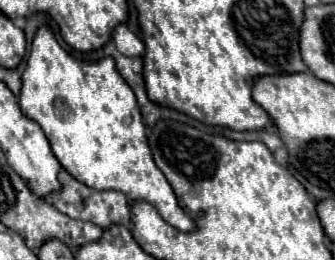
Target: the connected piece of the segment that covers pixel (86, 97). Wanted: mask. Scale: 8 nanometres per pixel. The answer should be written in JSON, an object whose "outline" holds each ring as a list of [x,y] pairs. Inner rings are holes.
{"outline":[[[42,25],[36,31],[30,57],[26,61],[26,69],[22,73],[20,107],[26,113],[26,117],[34,119],[42,127],[42,131],[46,133],[46,139],[50,141],[52,153],[72,177],[76,177],[78,181],[98,191],[114,189],[114,191],[128,195],[128,199],[148,201],[160,213],[160,217],[168,221],[172,227],[176,227],[178,231],[194,229],[194,221],[178,207],[178,201],[170,183],[166,181],[166,177],[162,175],[162,171],[156,167],[152,159],[136,97],[132,89],[126,85],[126,81],[120,77],[120,73],[116,71],[112,57],[102,57],[98,61],[76,59],[74,55],[70,55],[58,45],[54,31],[48,25]],[[58,99],[66,105],[66,115],[62,117],[58,111],[54,111]]]}

